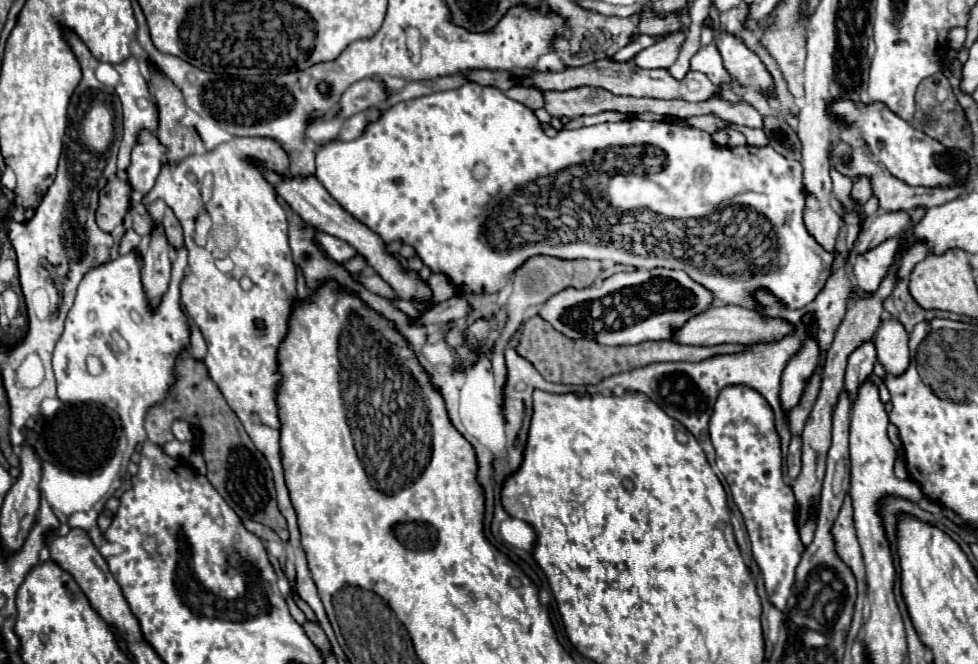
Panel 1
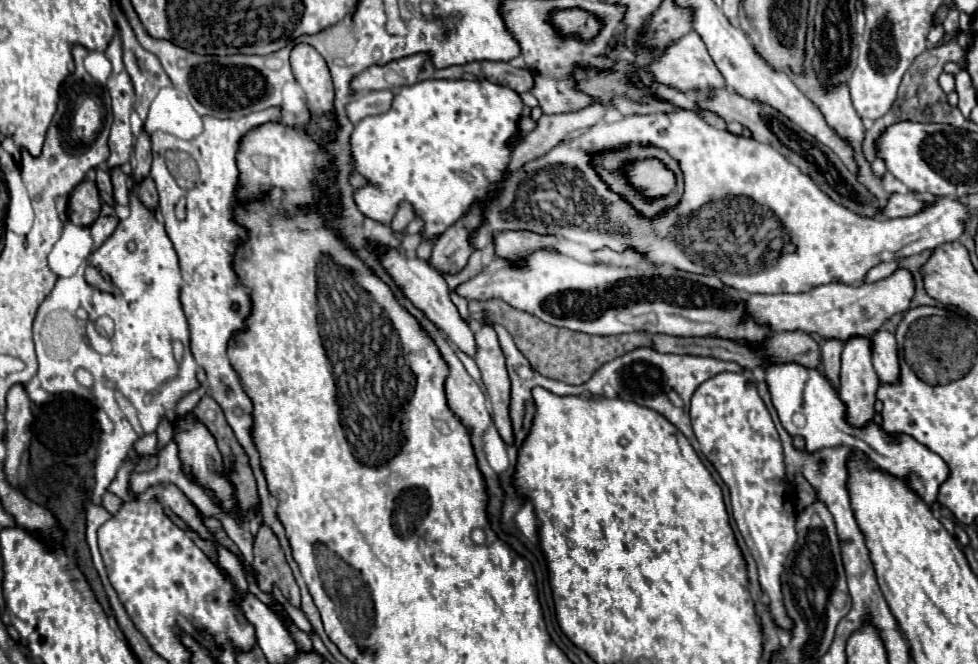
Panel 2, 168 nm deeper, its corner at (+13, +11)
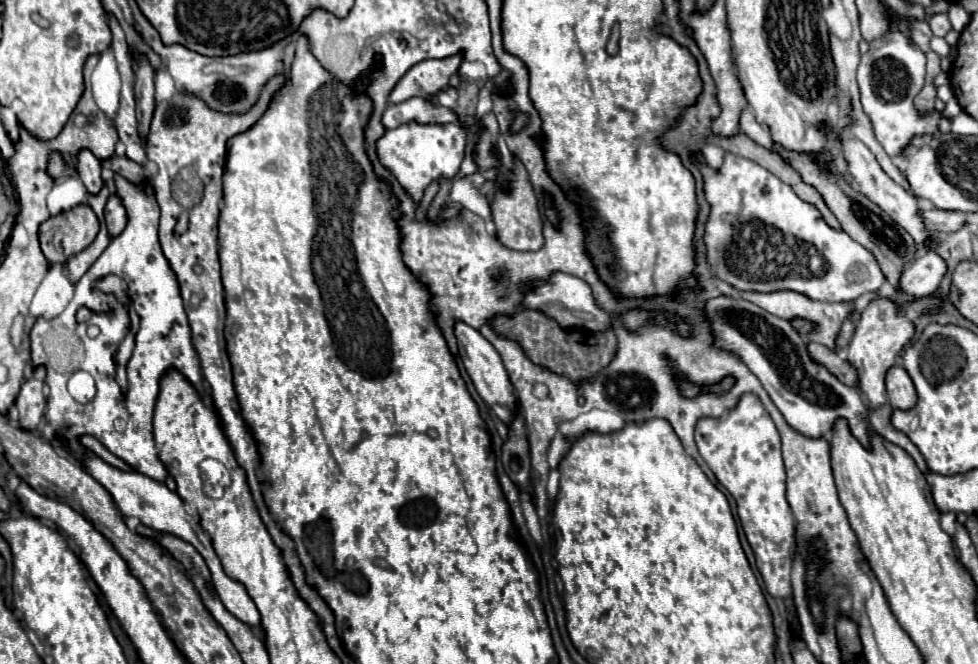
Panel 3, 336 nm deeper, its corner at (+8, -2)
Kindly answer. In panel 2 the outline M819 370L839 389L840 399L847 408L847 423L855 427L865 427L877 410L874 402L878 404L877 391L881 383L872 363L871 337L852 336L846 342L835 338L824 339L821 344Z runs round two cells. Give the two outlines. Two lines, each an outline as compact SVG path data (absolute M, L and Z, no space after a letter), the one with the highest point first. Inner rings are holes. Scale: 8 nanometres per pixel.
M852 336L844 342L841 353L841 371L839 372L839 396L847 408L847 423L855 427L865 427L872 420L878 404L877 391L880 387L880 379L874 371L872 363L871 337Z
M835 338L824 339L824 342L821 344L821 364L819 364L819 370L837 388L839 387L843 346L844 342Z

